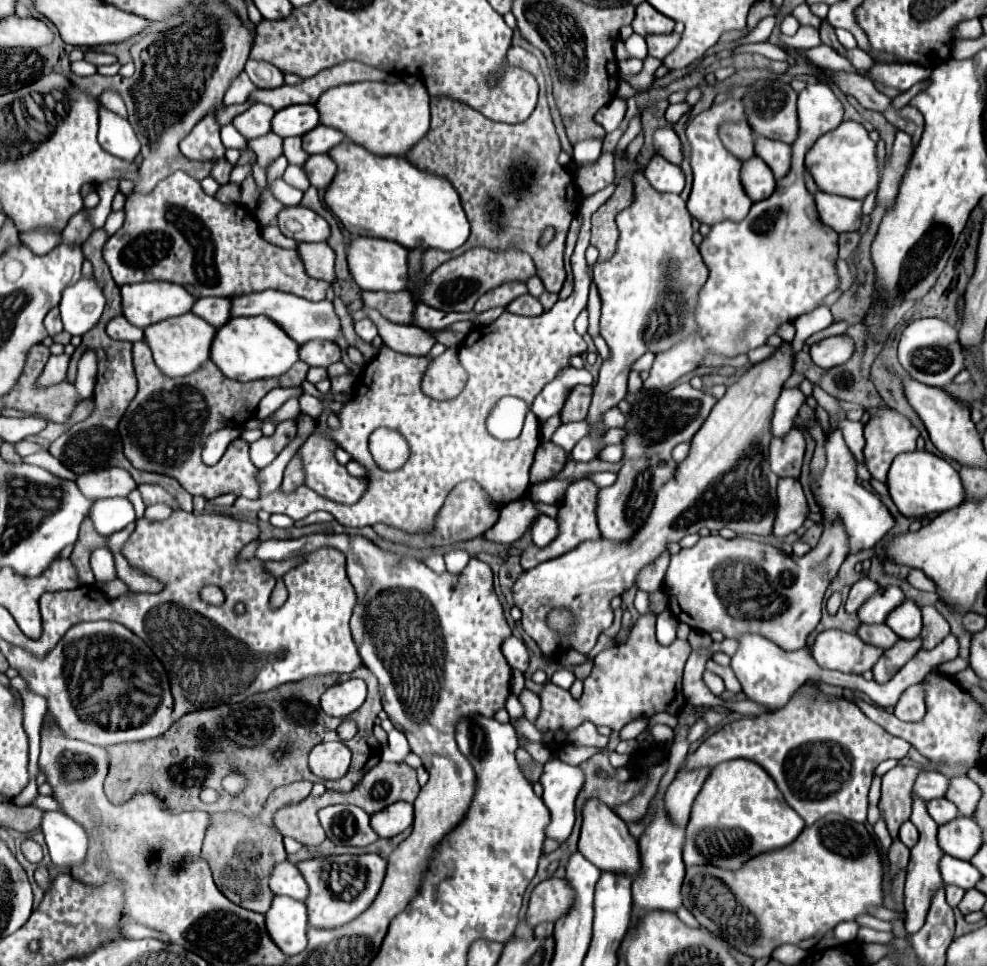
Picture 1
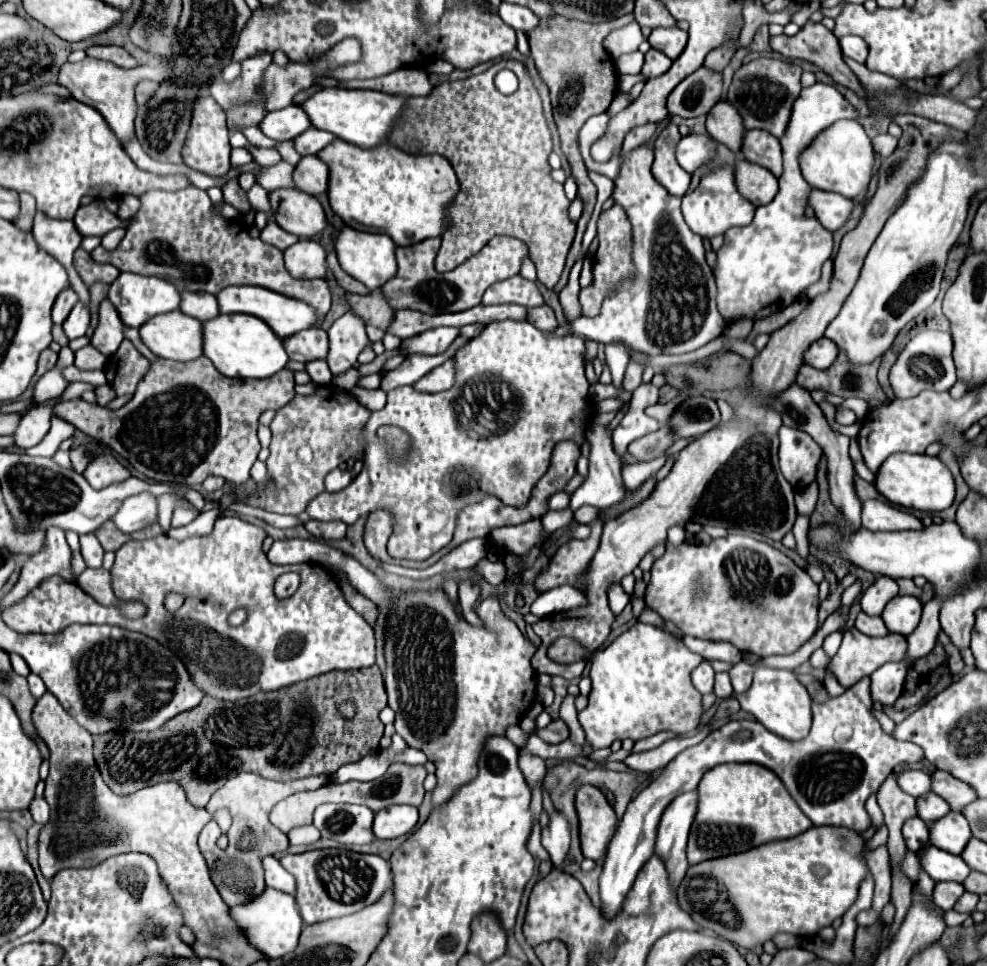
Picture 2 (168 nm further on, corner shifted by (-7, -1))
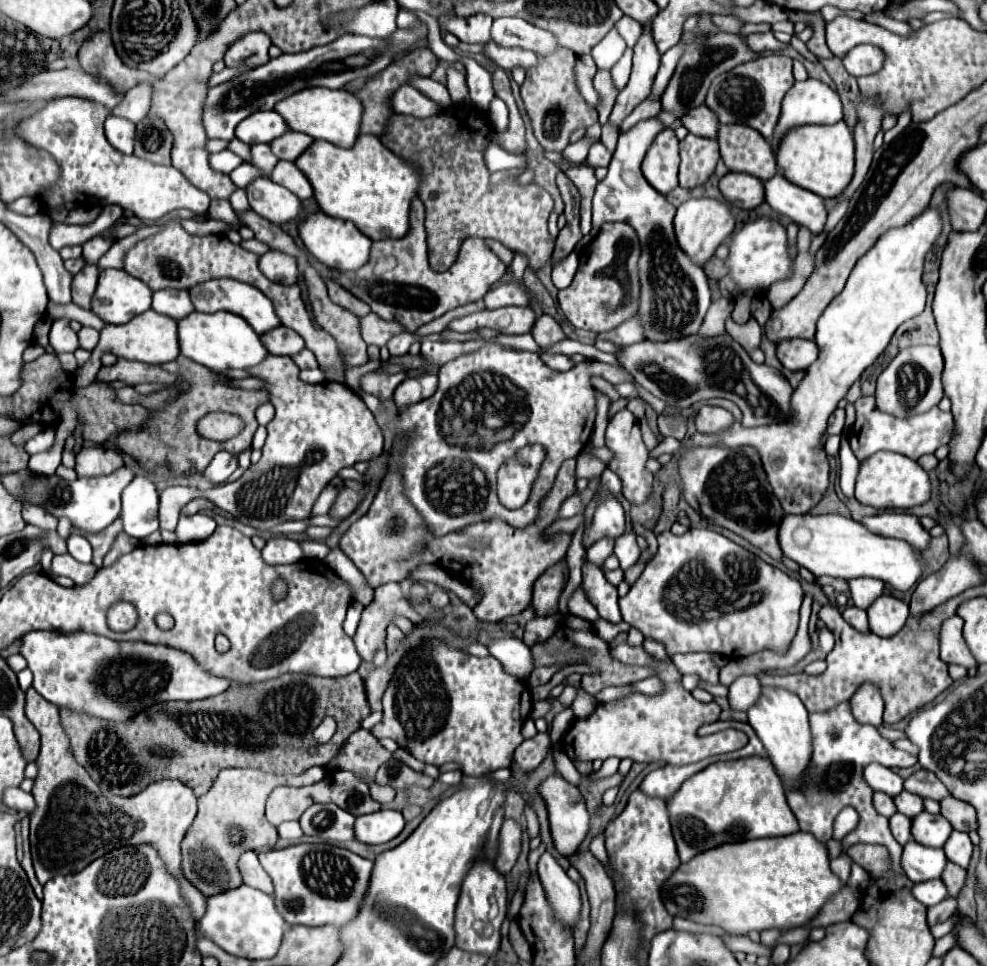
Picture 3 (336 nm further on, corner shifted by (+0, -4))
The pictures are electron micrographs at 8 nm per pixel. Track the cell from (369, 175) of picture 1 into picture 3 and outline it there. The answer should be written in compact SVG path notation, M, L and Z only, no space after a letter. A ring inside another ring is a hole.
M359 135L355 145L351 149L343 149L337 147L329 141L313 141L311 147L307 147L303 151L303 155L297 157L295 165L305 173L305 177L309 179L313 191L315 191L315 199L321 207L323 213L331 215L331 217L341 217L341 219L349 219L355 223L355 227L367 235L373 241L379 239L399 239L409 231L409 205L411 205L411 197L417 195L417 187L421 183L419 179L419 171L405 163L403 159L399 159L397 155L393 155L375 135Z

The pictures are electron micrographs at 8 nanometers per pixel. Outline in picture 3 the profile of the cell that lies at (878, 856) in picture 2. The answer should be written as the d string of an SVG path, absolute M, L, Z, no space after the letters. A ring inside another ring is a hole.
M841 855L841 857L837 857L837 859L833 859L831 861L831 871L843 881L843 883L847 883L849 881L849 865L851 865L851 859L847 857L847 855Z

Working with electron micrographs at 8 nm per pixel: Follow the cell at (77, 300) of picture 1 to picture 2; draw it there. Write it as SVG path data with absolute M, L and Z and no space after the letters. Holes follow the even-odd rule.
M78 300L76 306L72 308L70 316L68 316L66 322L62 324L62 328L64 328L66 336L68 336L70 340L74 340L74 338L86 336L88 326L90 326L90 308L88 308L82 300Z

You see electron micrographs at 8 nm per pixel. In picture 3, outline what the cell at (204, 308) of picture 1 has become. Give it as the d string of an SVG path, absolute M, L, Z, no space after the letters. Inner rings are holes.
M165 289L165 291L155 291L153 293L151 309L157 311L157 313L163 313L163 315L169 315L177 321L177 319L189 315L195 307L193 307L187 291L169 291L169 289Z

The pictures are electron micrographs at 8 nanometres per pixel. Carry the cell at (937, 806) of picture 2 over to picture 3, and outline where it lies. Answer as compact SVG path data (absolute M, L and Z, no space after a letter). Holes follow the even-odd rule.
M901 791L899 795L893 797L897 811L901 811L903 815L907 815L909 819L913 819L915 815L919 815L923 811L923 799L909 793L909 791Z

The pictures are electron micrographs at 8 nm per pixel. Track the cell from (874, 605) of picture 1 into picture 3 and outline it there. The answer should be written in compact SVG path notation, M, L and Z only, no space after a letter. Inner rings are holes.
M859 577L859 579L849 579L847 583L849 583L849 593L851 593L853 603L861 609L867 609L883 593L883 581L881 579Z

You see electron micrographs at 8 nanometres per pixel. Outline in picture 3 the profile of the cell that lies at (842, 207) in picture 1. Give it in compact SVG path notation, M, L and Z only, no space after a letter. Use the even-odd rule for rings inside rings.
M781 173L771 177L769 181L763 181L763 189L765 201L771 205L773 211L789 217L799 225L809 227L813 235L823 229L827 219L823 197L793 185Z

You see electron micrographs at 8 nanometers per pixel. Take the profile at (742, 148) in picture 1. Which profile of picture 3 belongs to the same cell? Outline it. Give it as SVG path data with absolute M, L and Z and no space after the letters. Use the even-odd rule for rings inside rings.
M705 105L693 107L685 115L681 115L681 125L687 127L689 133L699 135L699 137L715 137L719 129L717 117Z

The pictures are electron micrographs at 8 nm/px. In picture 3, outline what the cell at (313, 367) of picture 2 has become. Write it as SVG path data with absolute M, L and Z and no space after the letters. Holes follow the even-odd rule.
M303 349L303 351L295 353L295 355L293 355L293 361L297 363L299 369L317 369L317 367L319 367L315 355L313 355L309 349Z

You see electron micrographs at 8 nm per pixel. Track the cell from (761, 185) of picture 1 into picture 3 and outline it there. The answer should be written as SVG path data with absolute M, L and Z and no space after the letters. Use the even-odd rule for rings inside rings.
M727 173L719 181L719 191L739 209L755 209L763 201L763 183L747 173Z

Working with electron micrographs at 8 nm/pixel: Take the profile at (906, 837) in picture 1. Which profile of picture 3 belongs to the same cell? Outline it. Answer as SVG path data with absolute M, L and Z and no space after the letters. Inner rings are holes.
M895 813L889 817L889 827L891 827L891 833L893 837L905 845L909 839L911 839L911 819L901 815L901 813Z

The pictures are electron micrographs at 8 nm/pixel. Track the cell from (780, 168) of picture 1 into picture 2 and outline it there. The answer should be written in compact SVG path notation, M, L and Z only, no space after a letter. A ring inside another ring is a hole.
M748 130L742 142L744 158L768 168L776 178L782 174L782 146L770 132Z

